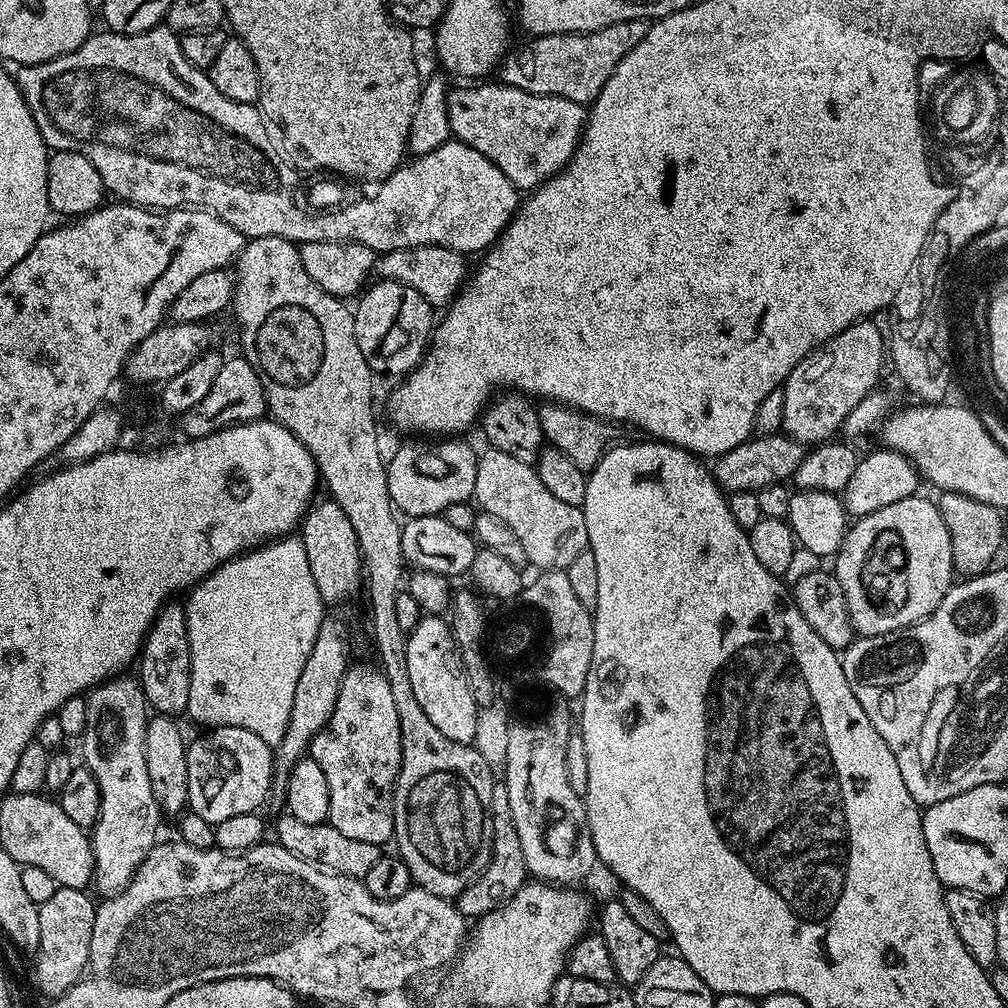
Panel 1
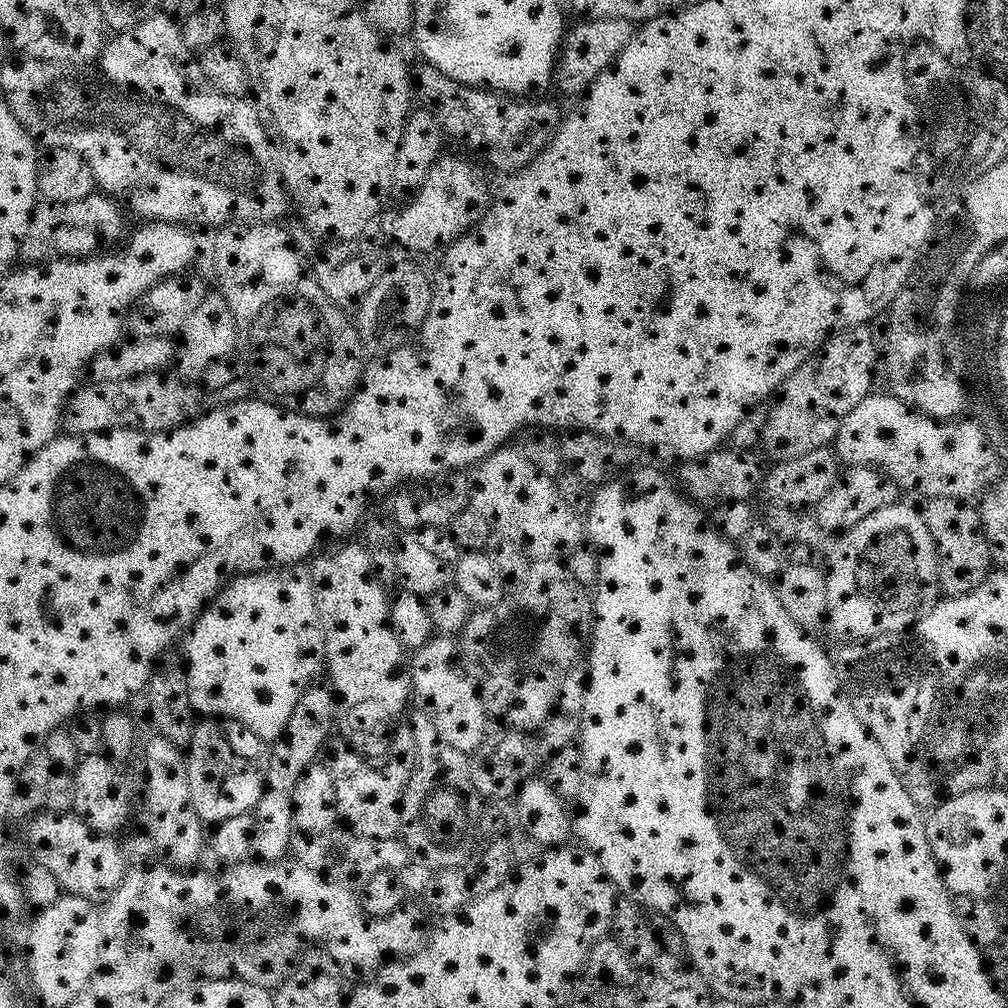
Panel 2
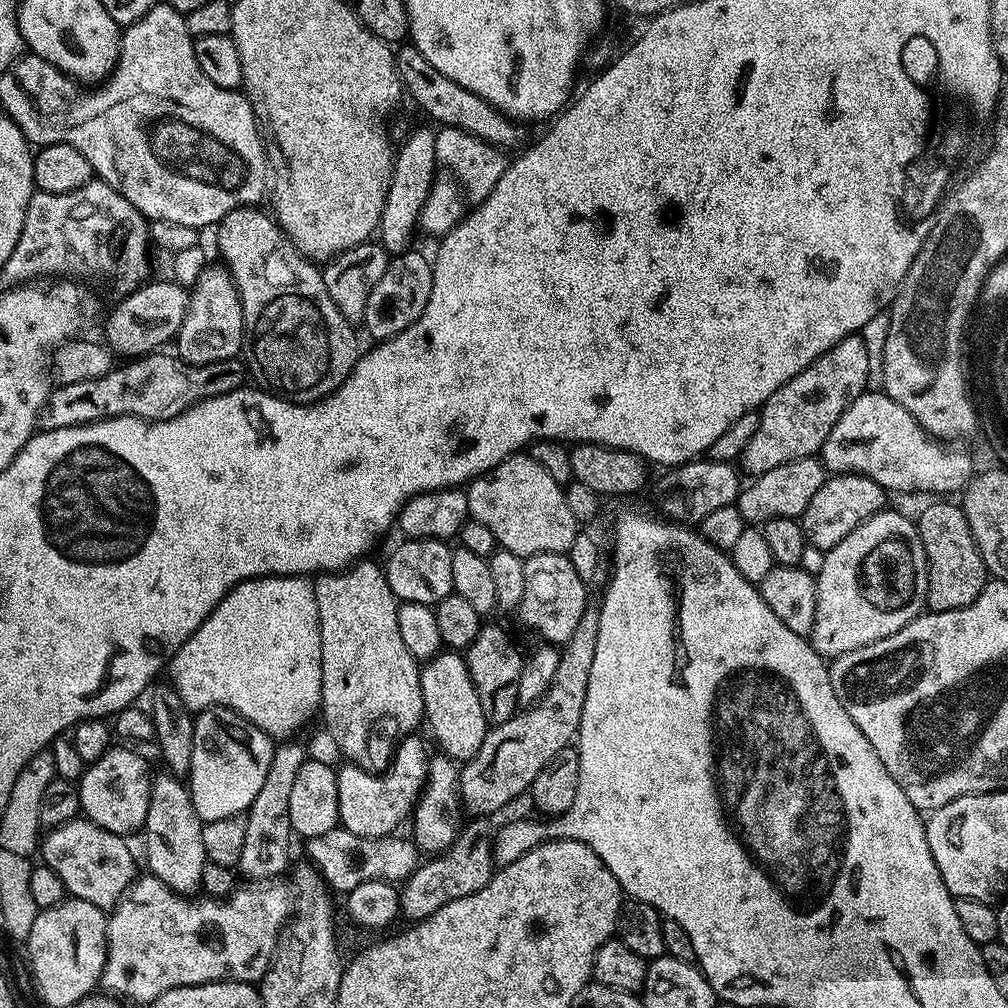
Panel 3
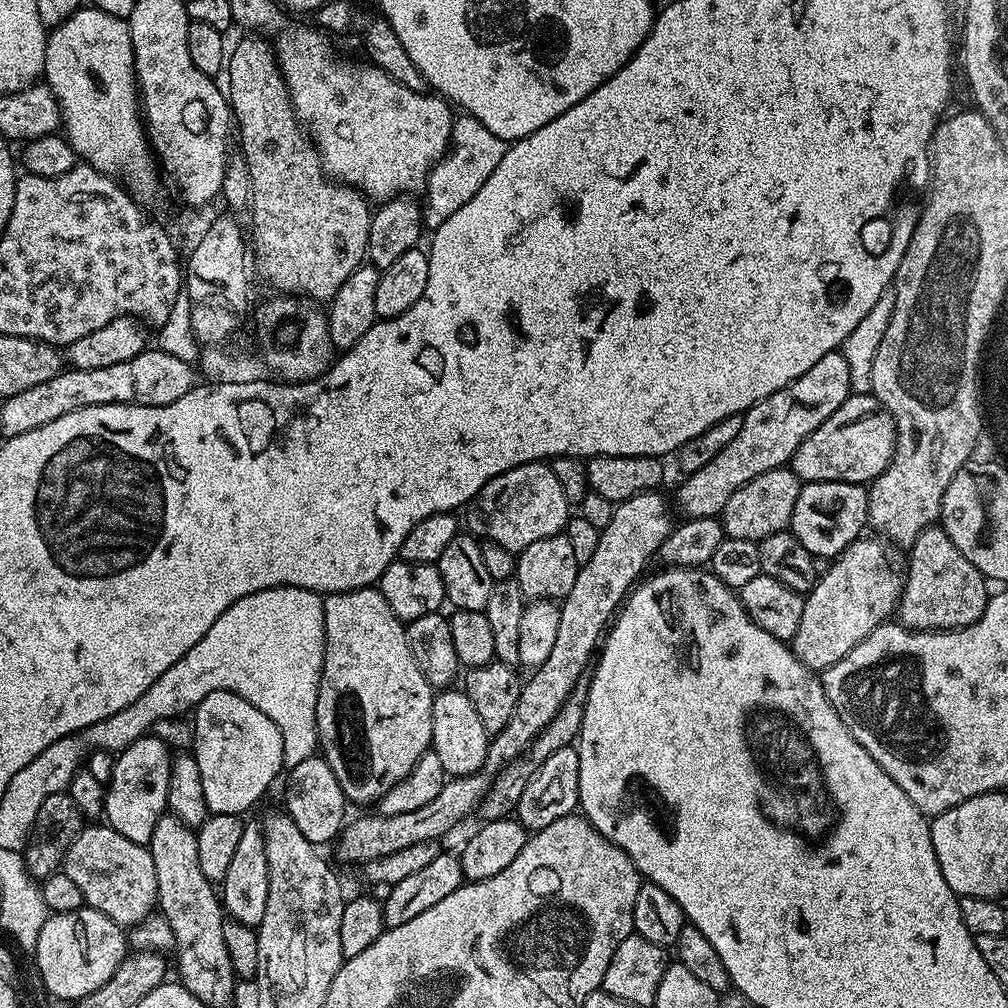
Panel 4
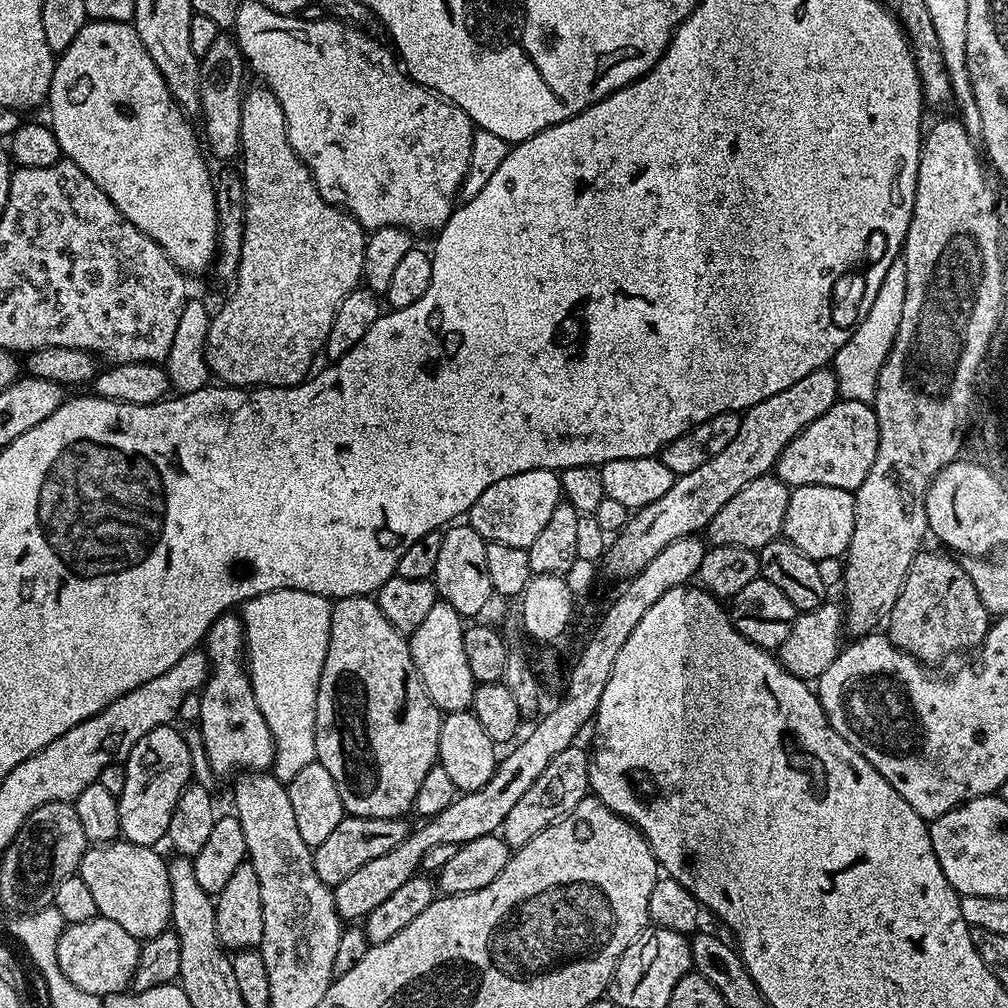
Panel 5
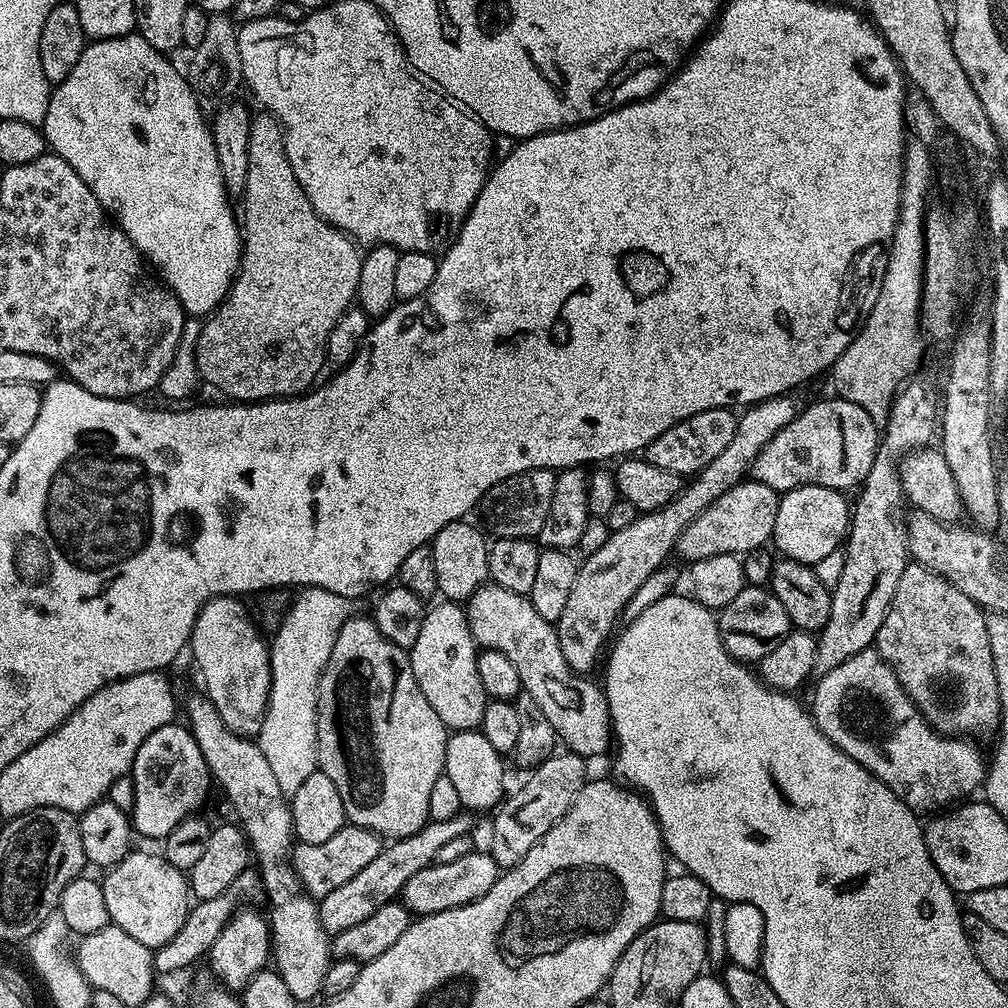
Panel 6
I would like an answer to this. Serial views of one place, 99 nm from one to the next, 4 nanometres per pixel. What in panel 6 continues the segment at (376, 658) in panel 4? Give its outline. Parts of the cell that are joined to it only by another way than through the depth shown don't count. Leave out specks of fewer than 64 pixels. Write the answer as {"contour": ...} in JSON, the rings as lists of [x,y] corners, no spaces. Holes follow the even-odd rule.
{"contour":[[[353,618],[348,620],[342,626],[342,630],[338,630],[338,638],[334,642],[330,662],[326,662],[326,670],[322,674],[320,684],[316,687],[316,693],[318,694],[318,702],[316,703],[316,725],[318,726],[316,763],[319,771],[324,772],[326,778],[330,778],[330,782],[334,782],[334,786],[338,786],[338,794],[342,794],[342,806],[347,823],[368,828],[377,836],[392,840],[401,840],[404,836],[412,836],[418,830],[422,830],[422,826],[428,823],[430,819],[428,815],[430,790],[434,790],[434,782],[438,782],[438,778],[445,775],[446,742],[450,730],[444,725],[442,718],[438,718],[438,714],[434,714],[434,706],[430,706],[430,702],[426,702],[426,694],[422,694],[422,690],[414,678],[409,653],[405,649],[399,648],[394,642],[387,640],[382,634],[382,630],[378,630],[375,619],[359,620],[359,618]]]}

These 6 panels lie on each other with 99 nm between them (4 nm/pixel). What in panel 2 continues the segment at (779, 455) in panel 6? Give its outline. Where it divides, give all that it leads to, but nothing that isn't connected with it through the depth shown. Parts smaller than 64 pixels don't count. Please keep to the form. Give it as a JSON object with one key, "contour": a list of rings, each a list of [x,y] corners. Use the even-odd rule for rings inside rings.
{"contour":[[[876,395],[862,398],[862,402],[846,414],[834,441],[834,451],[841,465],[877,468],[893,480],[897,489],[917,492],[920,498],[945,496],[965,502],[979,497],[1001,479],[1002,461],[976,420],[935,420],[903,404],[894,395]]]}

